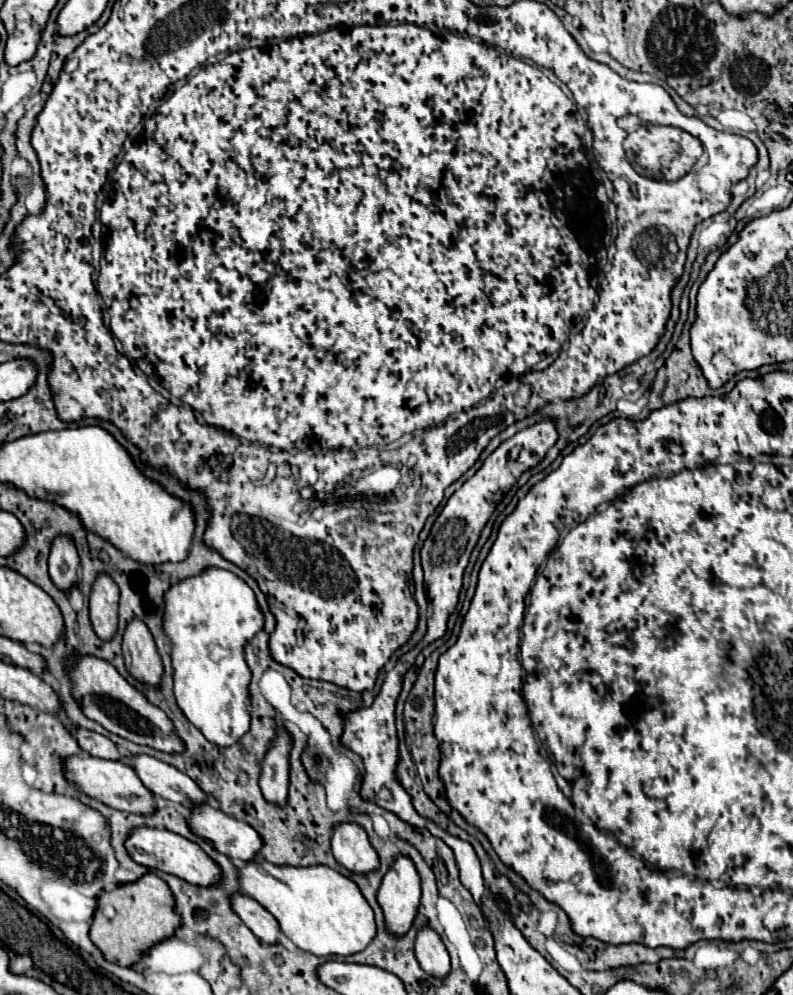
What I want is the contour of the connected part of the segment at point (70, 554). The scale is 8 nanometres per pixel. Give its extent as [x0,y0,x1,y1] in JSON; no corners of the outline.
[48,535,80,593]

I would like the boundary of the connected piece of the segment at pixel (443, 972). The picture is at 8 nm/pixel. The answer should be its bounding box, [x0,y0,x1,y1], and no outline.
[416,927,450,977]

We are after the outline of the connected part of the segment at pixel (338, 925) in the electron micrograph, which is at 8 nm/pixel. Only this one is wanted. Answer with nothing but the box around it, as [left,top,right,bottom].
[236,861,376,957]

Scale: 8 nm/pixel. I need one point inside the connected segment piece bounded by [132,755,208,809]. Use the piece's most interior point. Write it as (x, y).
(159, 777)

